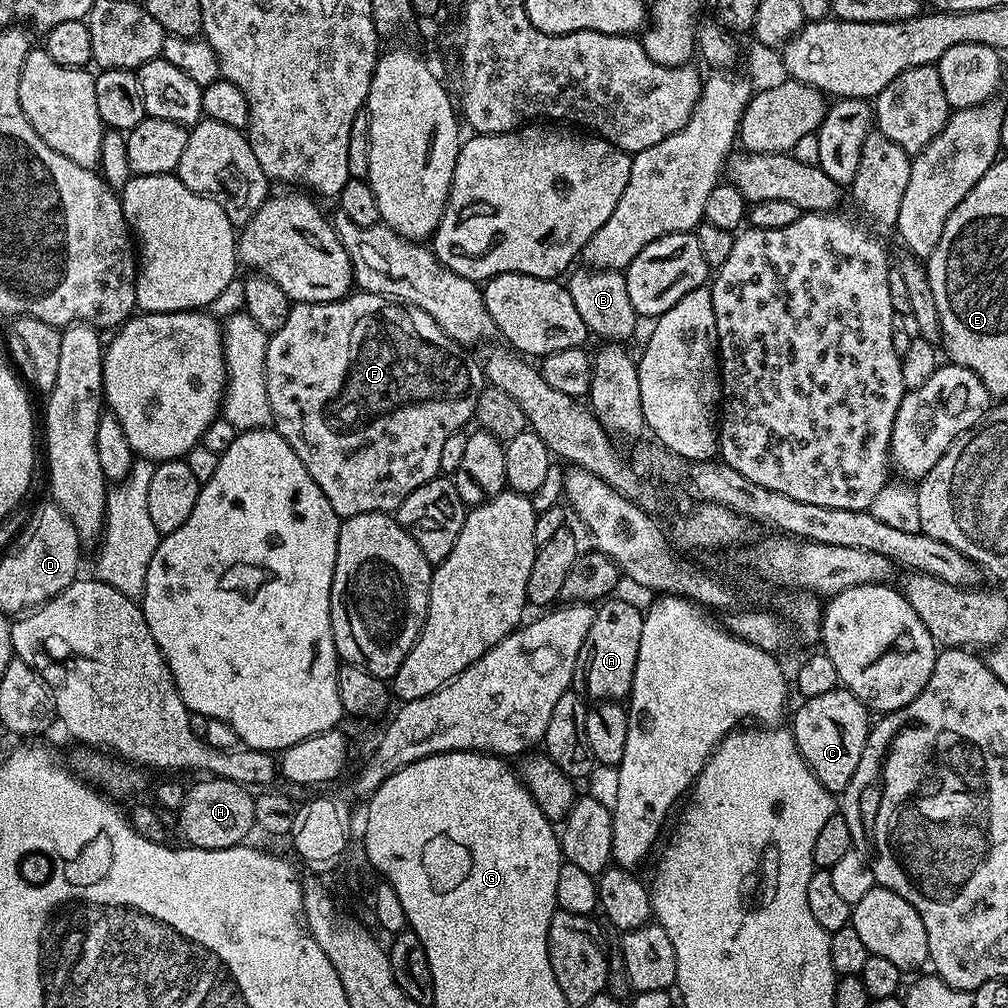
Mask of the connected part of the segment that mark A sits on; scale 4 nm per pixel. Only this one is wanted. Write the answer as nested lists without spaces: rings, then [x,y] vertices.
[[[608,598],[596,608],[594,622],[590,622],[590,634],[582,642],[576,669],[572,675],[575,691],[589,701],[623,701],[631,693],[634,682],[634,666],[638,662],[638,642],[642,639],[644,612],[636,609],[628,600]]]

